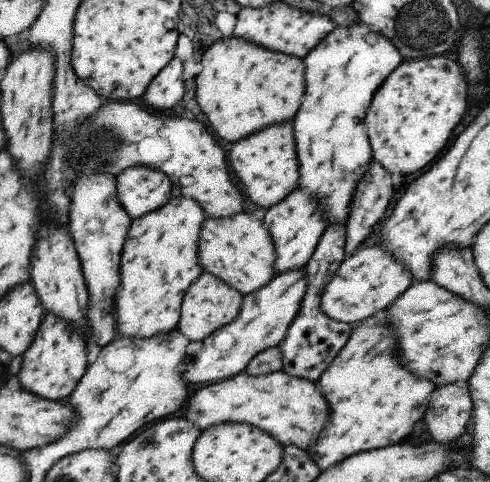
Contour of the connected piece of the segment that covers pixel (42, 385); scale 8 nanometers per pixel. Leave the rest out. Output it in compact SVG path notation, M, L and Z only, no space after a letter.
M45 314L33 344L23 354L23 362L21 362L21 370L19 370L17 378L21 380L25 390L29 390L41 398L55 400L55 402L67 400L75 392L77 384L81 382L81 378L87 370L85 356L87 356L87 342L77 332L77 328L73 328L73 324L69 324L67 320L63 320L59 316Z

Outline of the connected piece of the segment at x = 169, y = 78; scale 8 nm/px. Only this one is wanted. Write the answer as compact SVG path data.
M173 58L165 66L165 72L161 70L155 80L147 86L147 92L141 96L145 106L153 112L169 112L179 110L177 104L185 100L185 80L183 80L183 62Z

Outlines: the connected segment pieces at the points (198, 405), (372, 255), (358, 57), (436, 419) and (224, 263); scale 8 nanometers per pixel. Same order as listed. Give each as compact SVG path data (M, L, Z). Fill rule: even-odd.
M283 370L267 376L249 376L241 372L229 380L193 388L193 392L195 396L189 398L183 418L191 420L201 432L225 422L249 424L271 434L277 442L281 442L281 446L291 444L307 450L317 442L319 434L323 434L321 430L325 430L327 422L331 420L329 402L319 386L311 380L289 376Z
M365 246L357 250L353 256L345 258L337 268L333 280L325 286L321 294L321 310L327 318L335 322L343 322L349 326L375 316L377 312L385 312L399 296L403 296L413 284L413 276L405 264L395 260L395 256L383 246Z
M359 22L347 28L335 28L303 58L303 62L305 62L305 100L301 100L301 112L297 112L297 116L293 118L295 152L299 160L299 190L305 190L323 204L327 226L347 224L351 198L355 194L357 182L363 180L363 176L359 176L359 166L365 168L365 164L373 160L365 116L373 102L375 92L391 76L391 72L395 72L401 66L403 56L389 38L373 32L367 24Z
M445 384L441 388L433 390L433 400L429 400L429 412L425 412L425 424L427 432L433 440L441 440L441 444L447 444L455 438L459 438L465 432L465 424L471 418L471 394L467 384Z
M237 214L231 218L205 218L199 234L199 262L205 274L221 278L229 288L245 296L259 292L275 278L277 252L273 238L259 214Z

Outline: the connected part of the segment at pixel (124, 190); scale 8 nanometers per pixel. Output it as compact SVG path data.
M147 162L143 166L127 168L115 178L119 202L131 220L157 212L171 200L171 178L161 170L147 168Z

